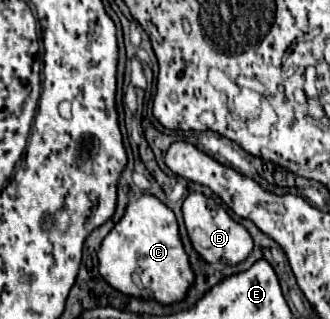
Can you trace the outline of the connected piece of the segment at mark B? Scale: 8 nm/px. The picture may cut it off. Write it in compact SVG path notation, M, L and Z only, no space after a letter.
M190 192L188 198L182 204L184 212L184 224L190 236L190 242L194 250L206 260L206 262L218 262L224 260L226 264L238 264L244 262L246 256L252 252L252 236L244 226L232 220L232 216L218 204L212 204L204 194Z

